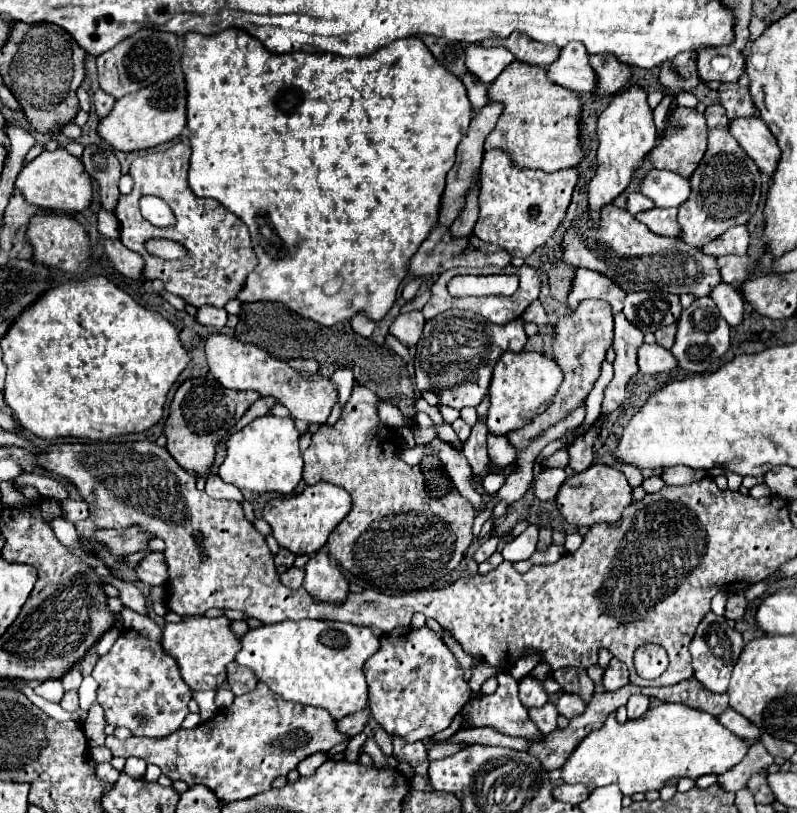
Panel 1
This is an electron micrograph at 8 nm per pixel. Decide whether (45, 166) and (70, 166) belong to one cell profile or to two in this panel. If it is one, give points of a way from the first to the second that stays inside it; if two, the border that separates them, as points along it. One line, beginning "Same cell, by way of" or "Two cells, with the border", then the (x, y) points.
Same cell, by way of (58, 167)

